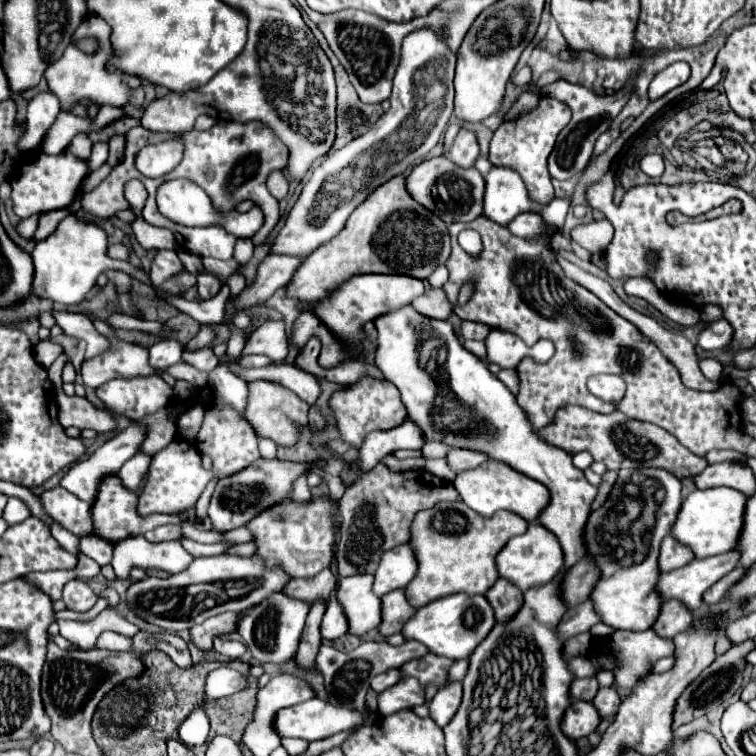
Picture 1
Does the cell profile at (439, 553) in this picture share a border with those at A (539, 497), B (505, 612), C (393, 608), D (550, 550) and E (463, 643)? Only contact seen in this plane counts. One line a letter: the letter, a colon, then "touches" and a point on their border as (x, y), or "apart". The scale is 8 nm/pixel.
A: touches (494, 513)
B: touches (492, 585)
C: touches (408, 601)
D: touches (505, 545)
E: touches (449, 595)

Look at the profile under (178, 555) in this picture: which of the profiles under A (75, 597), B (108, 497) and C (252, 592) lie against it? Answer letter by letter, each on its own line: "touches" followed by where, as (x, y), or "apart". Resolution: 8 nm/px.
A: apart
B: touches (128, 537)
C: touches (184, 569)

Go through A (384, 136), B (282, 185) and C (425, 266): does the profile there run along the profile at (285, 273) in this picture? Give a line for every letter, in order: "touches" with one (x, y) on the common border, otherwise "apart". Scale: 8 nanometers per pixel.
A: touches (287, 255)
B: apart
C: touches (295, 272)

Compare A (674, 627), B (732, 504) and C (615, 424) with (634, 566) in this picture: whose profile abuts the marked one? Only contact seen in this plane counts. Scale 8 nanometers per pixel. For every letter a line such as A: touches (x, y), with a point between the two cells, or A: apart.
A: touches (658, 614)
B: touches (676, 517)
C: touches (653, 467)

